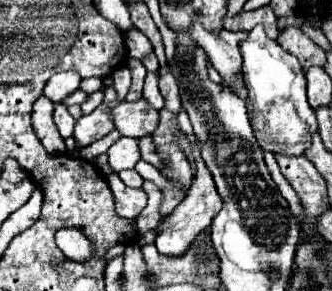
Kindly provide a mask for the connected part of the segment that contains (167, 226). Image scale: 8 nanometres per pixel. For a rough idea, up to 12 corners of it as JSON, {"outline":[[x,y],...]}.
{"outline":[[187,113],[177,120],[187,134],[197,174],[189,196],[157,228],[155,246],[183,256],[209,228],[221,198],[197,150]]}

